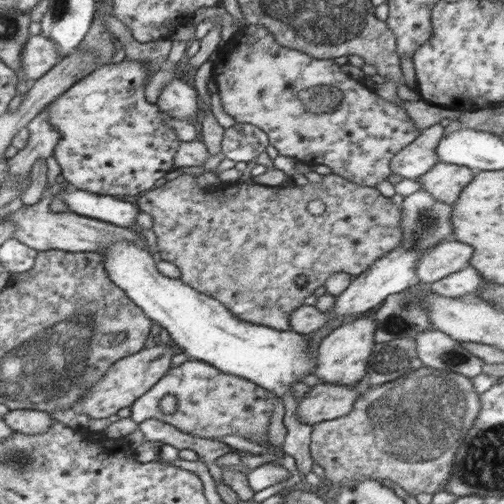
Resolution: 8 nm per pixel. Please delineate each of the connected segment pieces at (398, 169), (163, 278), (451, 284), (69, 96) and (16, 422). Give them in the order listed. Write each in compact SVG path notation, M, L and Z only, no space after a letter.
M438 123L420 133L412 143L402 148L402 151L391 159L391 172L412 179L428 172L439 163L435 149L444 132L445 128Z
M126 239L114 241L114 243L110 243L110 247L106 251L102 251L101 256L105 257L105 266L109 276L113 278L114 284L124 289L130 300L133 300L134 304L137 304L150 320L158 322L162 328L165 328L172 337L173 344L178 346L182 352L201 362L213 365L221 372L254 381L258 386L280 396L285 407L283 423L287 428L287 435L281 449L293 456L296 462L302 466L306 464L313 466L314 462L310 454L312 426L298 418L298 399L294 398L292 392L290 392L290 385L298 383L306 375L314 375L315 373L316 357L310 354L310 345L302 334L294 332L294 330L279 331L238 318L221 301L214 297L205 296L203 292L182 282L180 278L175 279L163 274L157 267L156 260L152 258L148 248L138 247L132 241L126 241Z
M471 265L454 272L436 282L431 283L432 291L445 297L460 297L462 295L476 295L482 298L484 289L482 278L476 274L476 270Z
M126 59L118 64L108 62L45 107L48 123L59 133L53 156L72 186L104 196L134 196L154 188L156 180L174 170L173 159L181 141L163 122L156 104L146 101L145 85L153 75L146 62Z
M10 409L3 421L15 432L24 434L44 433L52 427L54 418L46 411L36 409Z

